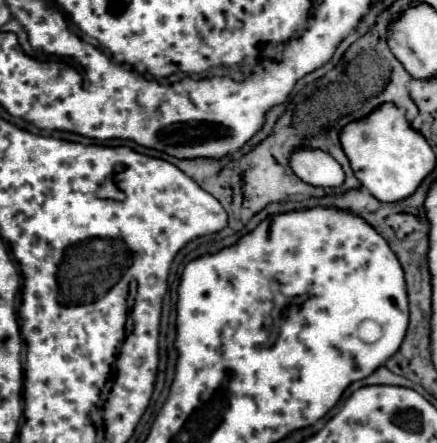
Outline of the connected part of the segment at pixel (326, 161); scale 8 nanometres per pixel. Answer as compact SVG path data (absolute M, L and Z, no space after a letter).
M298 150L290 164L300 180L316 188L340 188L346 178L342 166L322 150Z

